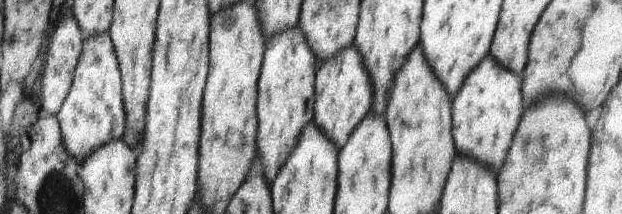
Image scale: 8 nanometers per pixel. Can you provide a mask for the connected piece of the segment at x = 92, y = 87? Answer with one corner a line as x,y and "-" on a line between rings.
110,32
84,40
84,51
74,75
72,89
56,116
63,129
64,146
80,165
103,144
122,139
128,115
124,106
120,61

